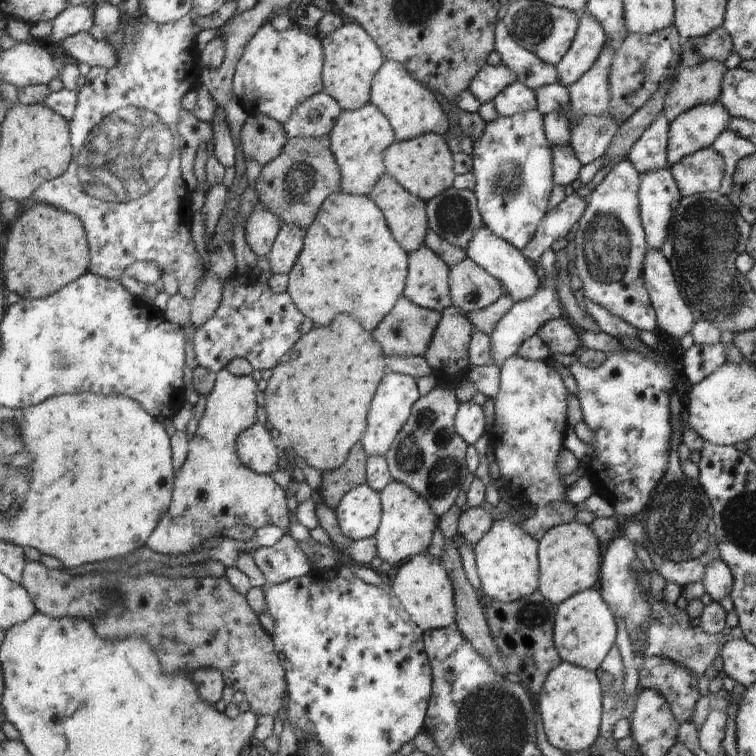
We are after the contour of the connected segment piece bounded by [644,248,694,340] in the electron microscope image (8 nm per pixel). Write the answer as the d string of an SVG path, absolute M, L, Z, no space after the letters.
M649 248L644 259L644 277L658 314L658 329L681 340L694 324L694 311L680 292L671 263L660 249Z

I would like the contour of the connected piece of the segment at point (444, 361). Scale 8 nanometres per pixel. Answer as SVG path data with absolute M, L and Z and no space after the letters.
M453 304L440 312L439 326L424 358L432 370L440 370L446 376L458 378L468 366L468 342L472 336L472 324L460 314Z

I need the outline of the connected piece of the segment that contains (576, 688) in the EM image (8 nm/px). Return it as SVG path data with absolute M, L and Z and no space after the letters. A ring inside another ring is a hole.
M561 662L547 676L543 691L535 696L535 702L548 742L558 750L582 752L597 741L602 716L602 688L594 671Z

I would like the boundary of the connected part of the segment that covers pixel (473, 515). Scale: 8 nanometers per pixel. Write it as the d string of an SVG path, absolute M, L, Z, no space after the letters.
M483 506L462 511L458 521L457 537L464 538L470 546L478 544L480 538L490 530L494 516Z

